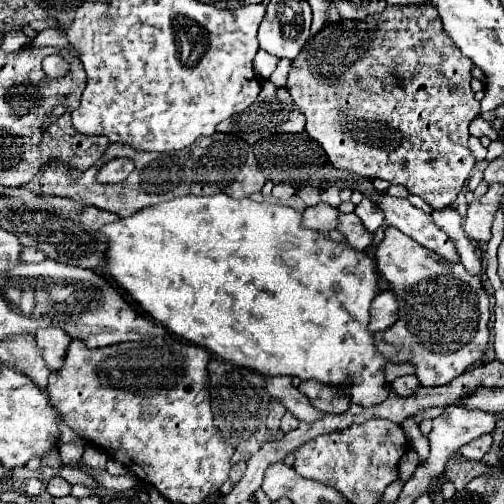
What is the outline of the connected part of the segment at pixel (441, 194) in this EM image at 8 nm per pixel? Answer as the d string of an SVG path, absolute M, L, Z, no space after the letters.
M430 4L388 6L382 14L372 14L370 18L364 18L362 22L340 20L340 22L326 24L316 36L312 36L306 42L306 46L298 54L298 58L292 60L286 88L288 88L290 96L294 98L294 104L298 104L300 112L306 116L306 132L324 148L324 152L328 154L334 168L350 170L350 172L364 176L364 178L384 178L390 184L402 184L408 188L410 194L424 198L432 208L446 208L460 194L460 190L462 190L462 186L464 186L466 178L470 176L470 170L474 168L474 162L476 162L468 150L468 144L466 144L468 136L470 136L468 124L478 116L478 110L480 110L480 102L474 98L474 92L470 88L472 68L474 68L474 64L470 62L470 58L466 58L454 46L454 42L446 36L434 6L430 6Z

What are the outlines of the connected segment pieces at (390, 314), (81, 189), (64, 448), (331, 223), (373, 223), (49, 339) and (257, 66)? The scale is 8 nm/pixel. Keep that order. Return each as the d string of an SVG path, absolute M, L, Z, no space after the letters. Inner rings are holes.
M380 292L374 298L374 302L372 302L372 318L374 318L374 324L370 324L372 326L370 332L376 334L380 330L390 328L396 322L396 310L398 310L398 304L396 304L394 294Z
M214 132L212 136L196 138L194 144L182 150L176 150L174 154L138 152L138 150L132 150L130 146L122 146L120 142L110 144L104 156L94 166L84 170L78 178L70 176L70 168L64 162L50 162L50 166L42 174L42 194L68 196L72 200L82 202L84 206L98 206L100 210L108 210L118 216L130 216L144 206L154 206L178 196L186 196L186 194L208 196L208 194L224 192L224 194L230 194L232 198L246 198L254 192L260 192L264 182L266 178L258 168L252 146L236 136ZM118 156L132 158L136 164L134 172L124 182L100 184L98 170L106 162Z
M60 444L58 452L60 452L60 458L62 458L62 466L74 468L82 458L82 450L84 450L82 444Z
M316 204L302 212L302 226L318 230L318 232L330 232L338 224L338 208L332 208L330 204Z
M364 198L364 200L356 206L354 212L356 212L356 216L362 220L364 228L366 228L370 234L374 234L374 232L382 226L382 222L384 222L384 216L376 210L374 202L370 202L368 198Z
M40 328L36 332L36 342L48 368L58 370L62 366L66 348L72 342L72 338L66 332L62 332L62 328Z
M260 50L260 52L256 54L256 58L254 58L254 72L256 72L256 76L260 76L260 78L268 78L268 76L274 72L276 64L278 64L278 58L276 58L276 56L264 54L264 50Z

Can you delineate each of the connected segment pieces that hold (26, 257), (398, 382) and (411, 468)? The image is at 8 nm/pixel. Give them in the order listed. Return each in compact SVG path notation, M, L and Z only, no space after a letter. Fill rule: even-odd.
M22 248L20 260L22 260L22 262L42 262L42 260L46 260L46 254L42 254L42 252L36 250L36 248Z
M408 374L408 376L398 376L394 382L392 382L392 388L396 394L402 394L402 396L408 396L412 394L416 388L420 386L418 378L414 374Z
M408 450L408 452L402 457L399 464L399 478L403 482L407 482L412 474L414 474L416 468L420 464L418 454L414 450Z

